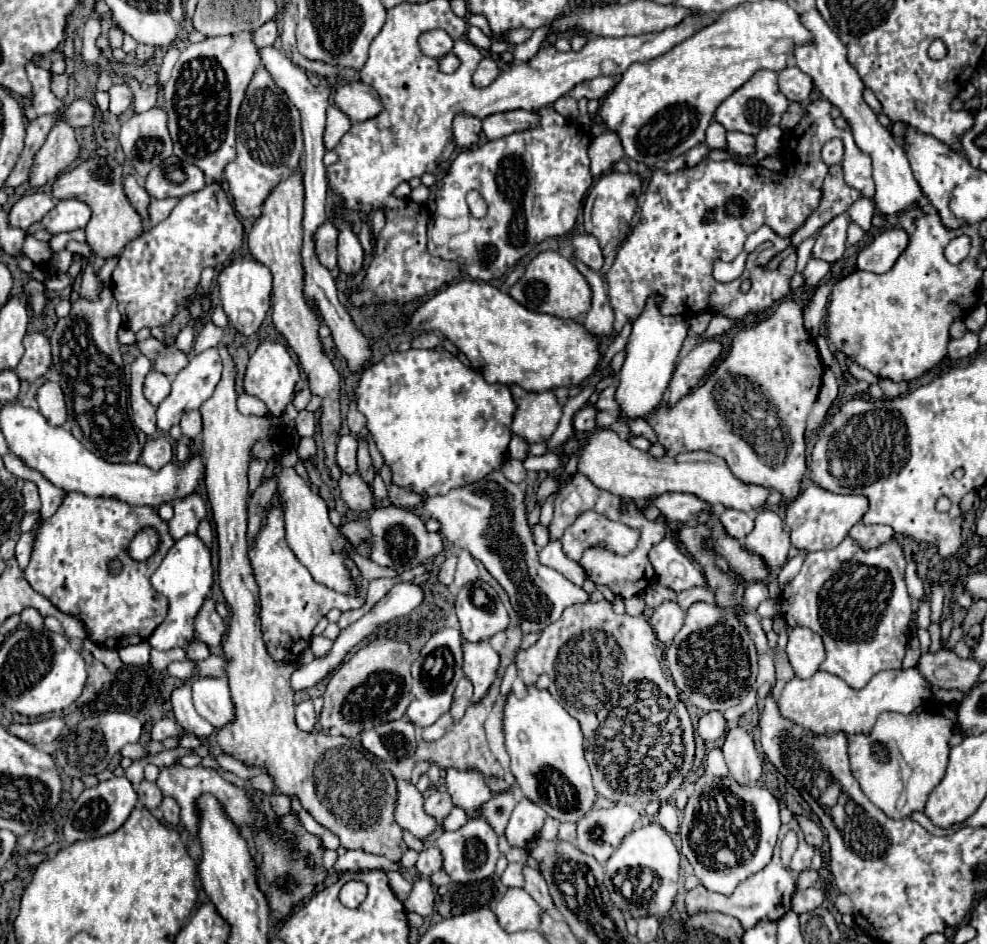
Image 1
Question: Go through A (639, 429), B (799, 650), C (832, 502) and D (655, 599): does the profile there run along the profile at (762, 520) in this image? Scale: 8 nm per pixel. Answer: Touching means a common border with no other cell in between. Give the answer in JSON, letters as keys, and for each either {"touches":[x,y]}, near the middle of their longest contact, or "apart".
{"A":"apart","B":"apart","C":{"touches":[786,531]},"D":"apart"}

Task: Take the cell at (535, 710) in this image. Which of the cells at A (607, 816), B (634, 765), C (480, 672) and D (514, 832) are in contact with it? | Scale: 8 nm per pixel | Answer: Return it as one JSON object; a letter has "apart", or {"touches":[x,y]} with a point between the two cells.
{"A":{"touches":[584,814]},"B":{"touches":[582,735]},"C":"apart","D":{"touches":[536,803]}}

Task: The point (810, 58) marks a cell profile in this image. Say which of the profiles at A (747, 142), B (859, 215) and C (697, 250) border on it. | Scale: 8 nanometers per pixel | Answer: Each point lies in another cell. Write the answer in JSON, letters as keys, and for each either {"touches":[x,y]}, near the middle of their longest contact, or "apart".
{"A":"apart","B":{"touches":[874,205]},"C":{"touches":[869,160]}}

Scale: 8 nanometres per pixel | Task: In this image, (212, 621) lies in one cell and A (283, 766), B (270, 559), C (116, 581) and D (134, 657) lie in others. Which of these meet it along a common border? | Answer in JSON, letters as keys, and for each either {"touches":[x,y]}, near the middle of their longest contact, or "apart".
{"A":{"touches":[225,633]},"B":"apart","C":"apart","D":"apart"}

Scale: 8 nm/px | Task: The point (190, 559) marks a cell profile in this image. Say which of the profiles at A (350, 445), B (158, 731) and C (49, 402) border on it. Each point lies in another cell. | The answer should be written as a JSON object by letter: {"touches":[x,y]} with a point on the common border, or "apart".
{"A":"apart","B":"apart","C":"apart"}

